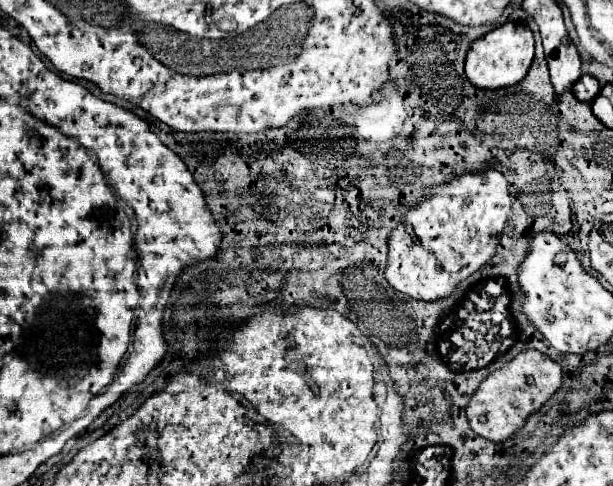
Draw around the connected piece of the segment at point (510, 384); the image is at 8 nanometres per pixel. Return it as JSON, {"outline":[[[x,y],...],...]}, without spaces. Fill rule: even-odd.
{"outline":[[[527,349],[521,351],[515,359],[511,359],[501,369],[495,369],[487,375],[487,379],[477,387],[471,395],[465,413],[471,429],[493,443],[507,441],[519,427],[523,427],[525,419],[537,411],[561,385],[561,367],[545,353]]]}

